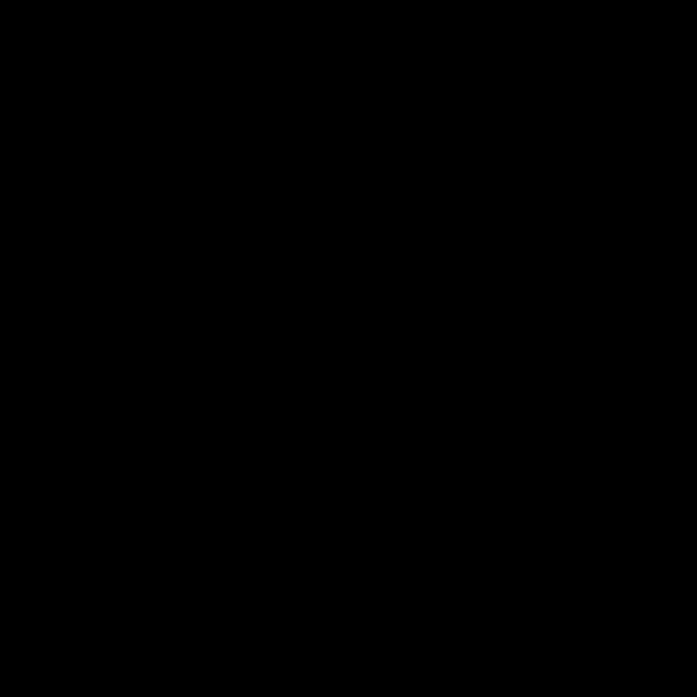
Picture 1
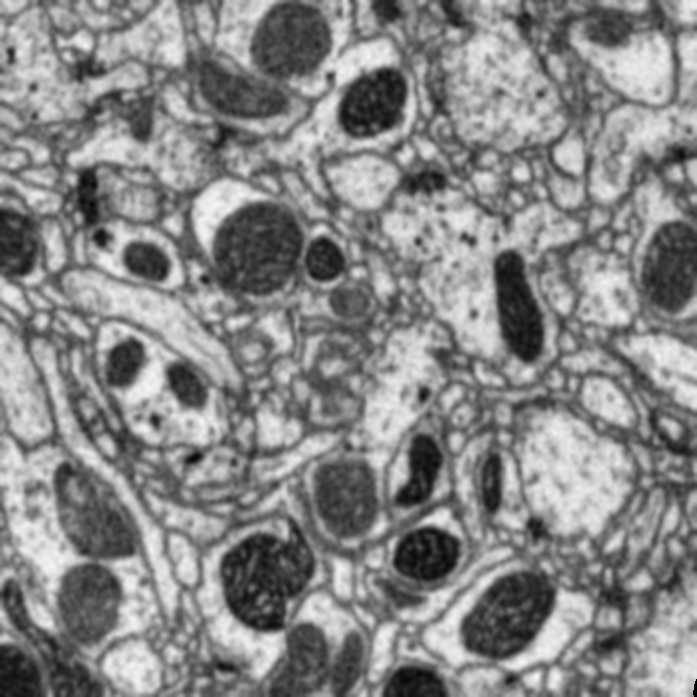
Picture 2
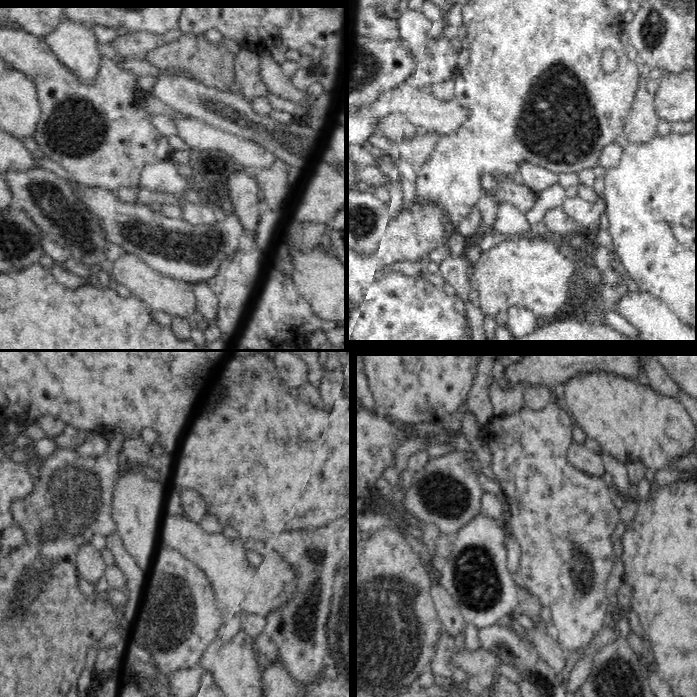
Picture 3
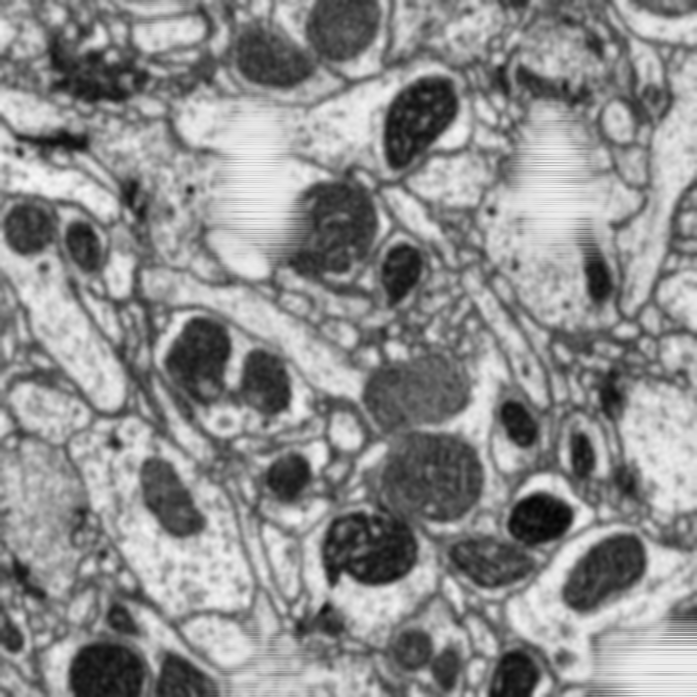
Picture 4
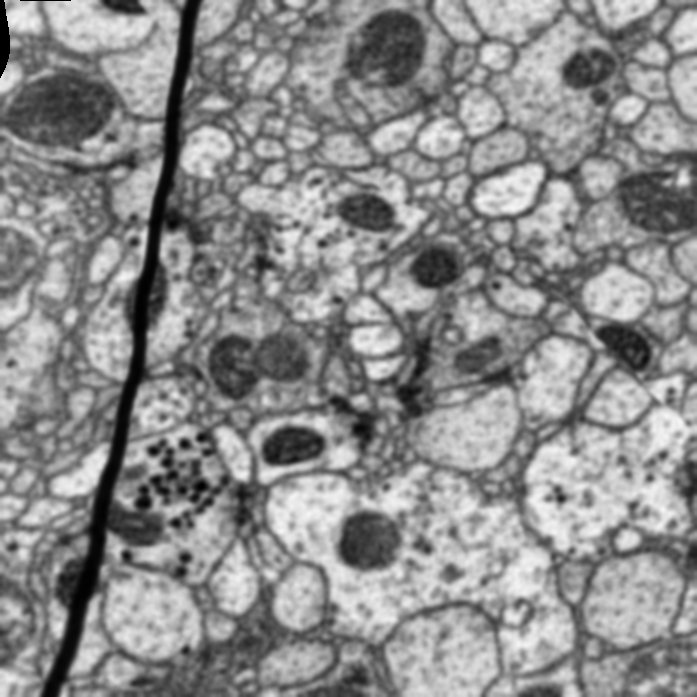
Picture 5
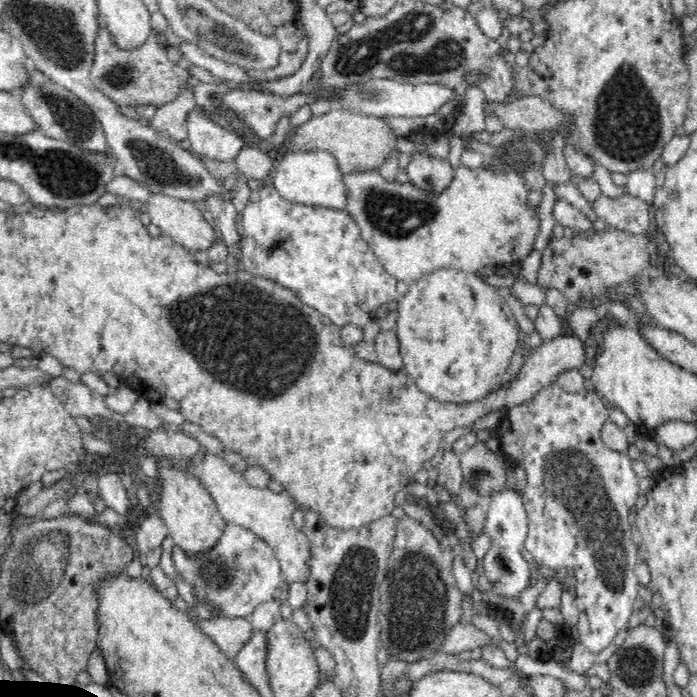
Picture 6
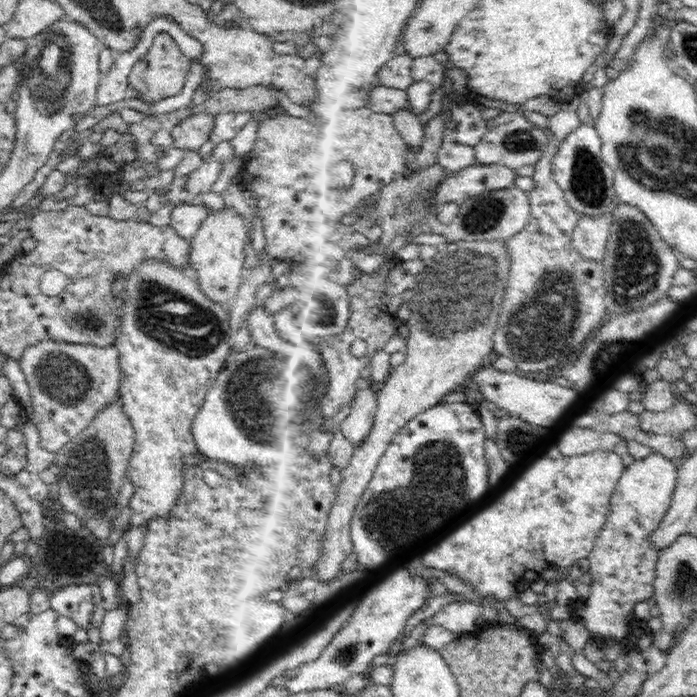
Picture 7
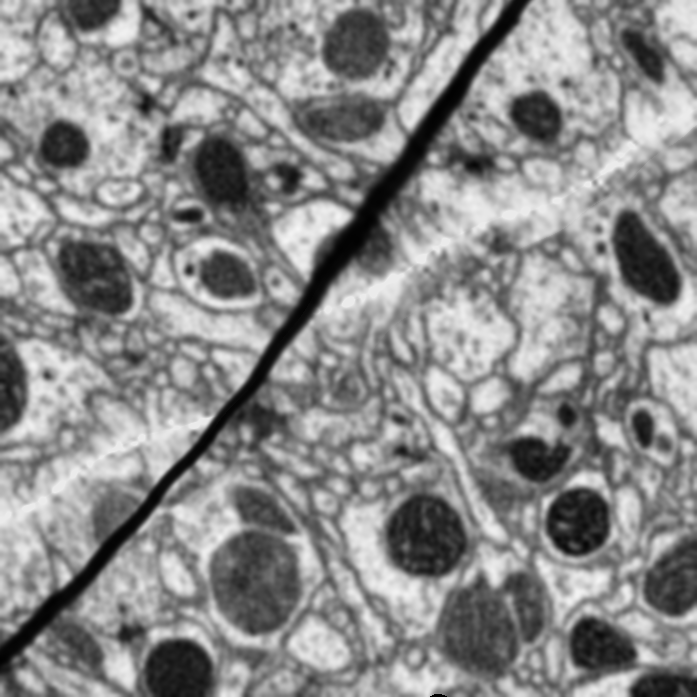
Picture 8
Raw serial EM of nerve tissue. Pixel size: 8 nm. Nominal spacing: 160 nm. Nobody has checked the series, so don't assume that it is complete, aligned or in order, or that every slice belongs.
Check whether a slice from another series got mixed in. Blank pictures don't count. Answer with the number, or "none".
5

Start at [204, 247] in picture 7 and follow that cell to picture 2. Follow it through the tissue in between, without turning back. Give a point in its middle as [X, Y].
[366, 182]

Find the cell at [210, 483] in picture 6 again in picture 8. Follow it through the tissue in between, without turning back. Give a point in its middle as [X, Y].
[407, 549]

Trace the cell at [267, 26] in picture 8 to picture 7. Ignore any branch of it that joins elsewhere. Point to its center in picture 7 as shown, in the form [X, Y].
[68, 382]

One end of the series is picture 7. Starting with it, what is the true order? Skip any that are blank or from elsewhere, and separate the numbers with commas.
7, 4, 2, 8, 3, 6

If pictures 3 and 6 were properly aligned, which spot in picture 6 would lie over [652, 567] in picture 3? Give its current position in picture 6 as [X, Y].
[677, 553]

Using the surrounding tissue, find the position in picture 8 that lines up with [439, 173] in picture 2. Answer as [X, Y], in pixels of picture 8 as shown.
[485, 159]

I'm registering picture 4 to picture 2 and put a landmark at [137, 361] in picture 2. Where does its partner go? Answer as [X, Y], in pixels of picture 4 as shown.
[215, 345]

